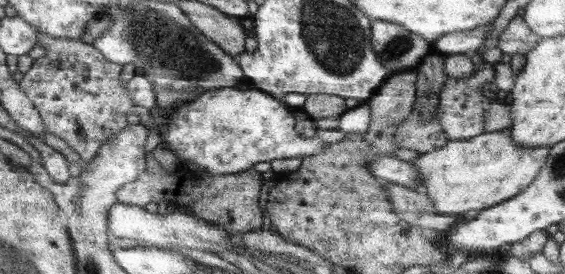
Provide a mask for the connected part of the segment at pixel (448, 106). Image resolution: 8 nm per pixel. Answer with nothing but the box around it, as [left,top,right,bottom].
[437,62,494,141]

